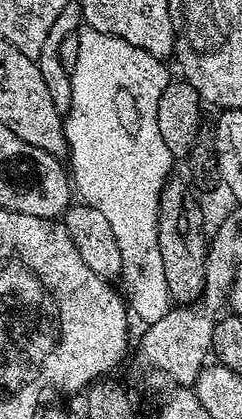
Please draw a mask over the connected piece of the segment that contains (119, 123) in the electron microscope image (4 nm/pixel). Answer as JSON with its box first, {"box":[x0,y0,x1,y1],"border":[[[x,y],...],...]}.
{"box":[63,28,175,324],"border":[[[88,28],[82,29],[78,38],[79,56],[69,76],[71,108],[63,118],[65,143],[69,145],[67,166],[71,171],[71,182],[76,193],[77,190],[81,193],[80,201],[97,209],[107,224],[111,224],[111,232],[115,232],[119,256],[123,256],[119,282],[125,285],[123,297],[132,317],[142,318],[145,324],[163,320],[171,309],[171,299],[167,275],[163,272],[163,256],[159,256],[157,217],[161,189],[171,177],[169,169],[175,165],[175,159],[171,152],[167,152],[163,136],[159,136],[157,109],[159,96],[163,96],[163,88],[167,88],[171,74],[162,59],[151,56],[151,52],[143,52],[143,48],[135,48],[135,44],[127,44],[127,40]]]}

